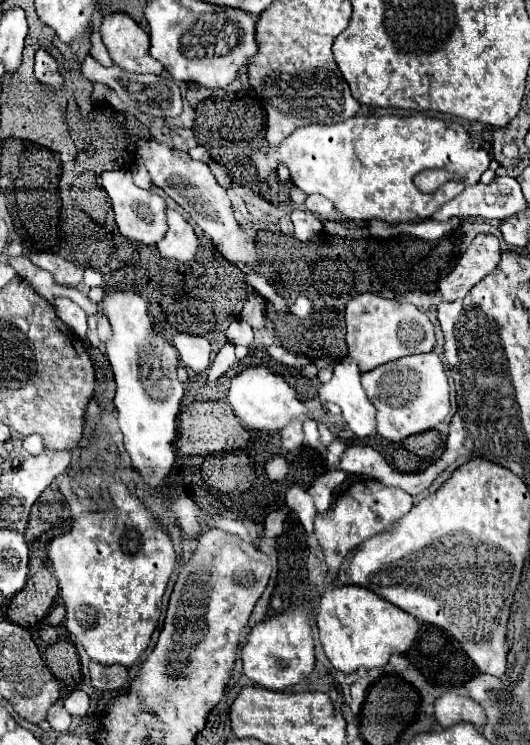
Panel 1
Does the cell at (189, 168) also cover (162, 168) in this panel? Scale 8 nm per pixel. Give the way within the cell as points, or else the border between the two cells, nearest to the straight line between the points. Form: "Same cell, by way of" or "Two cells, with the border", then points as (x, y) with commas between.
Same cell, by way of (175, 168)

